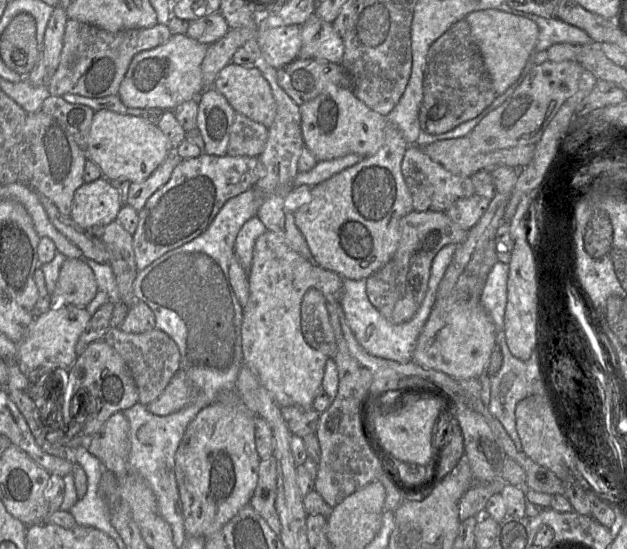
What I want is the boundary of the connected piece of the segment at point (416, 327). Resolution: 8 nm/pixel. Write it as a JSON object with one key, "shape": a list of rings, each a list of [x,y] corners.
{"shape":[[[457,244],[444,246],[435,256],[432,266],[428,288],[425,297],[414,316],[407,322],[401,324],[390,323],[369,301],[366,292],[366,279],[352,280],[344,279],[342,295],[340,299],[346,321],[351,328],[358,343],[370,355],[382,359],[392,360],[406,364],[412,360],[417,339],[429,318],[436,300],[438,286],[448,268]]]}

